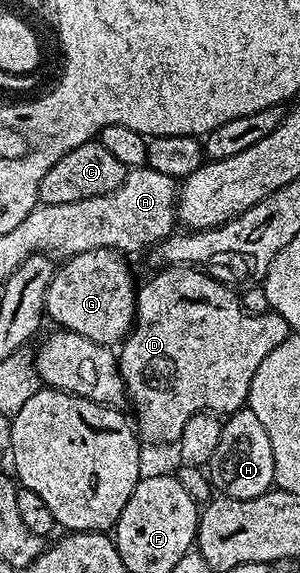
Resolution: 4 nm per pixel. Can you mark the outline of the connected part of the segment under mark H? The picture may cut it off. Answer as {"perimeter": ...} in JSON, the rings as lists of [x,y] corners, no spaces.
{"perimeter":[[[242,407],[224,418],[219,443],[208,463],[207,472],[214,490],[226,497],[255,499],[274,488],[275,455],[271,451],[271,439],[255,411]]]}

